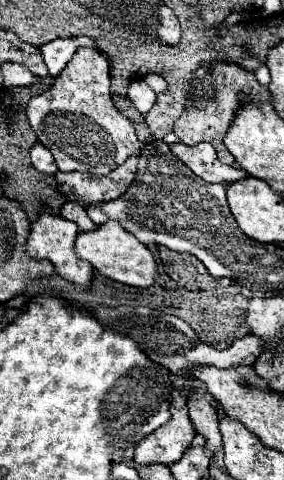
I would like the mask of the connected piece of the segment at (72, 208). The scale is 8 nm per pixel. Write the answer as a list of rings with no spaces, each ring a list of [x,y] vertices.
[[[67,201],[67,203],[61,207],[61,217],[67,219],[67,221],[75,221],[81,231],[95,231],[95,229],[97,229],[97,225],[89,219],[85,207],[79,205],[77,201]]]

